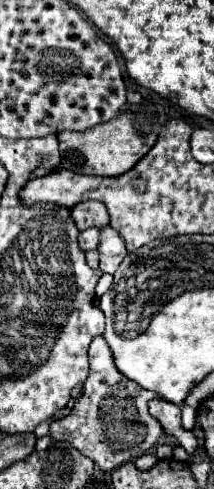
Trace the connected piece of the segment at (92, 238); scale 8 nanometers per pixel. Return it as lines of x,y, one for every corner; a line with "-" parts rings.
97,227
81,231
81,235
79,235
79,245
81,245
81,249
83,249
83,251
97,249
97,247
99,247
99,237
101,237
101,231
99,231

